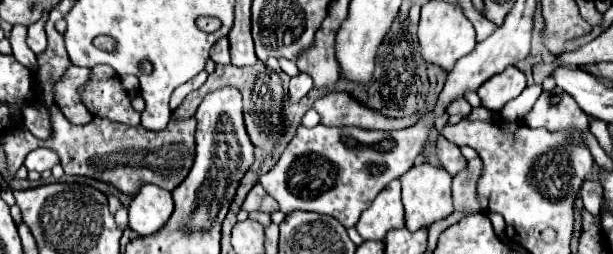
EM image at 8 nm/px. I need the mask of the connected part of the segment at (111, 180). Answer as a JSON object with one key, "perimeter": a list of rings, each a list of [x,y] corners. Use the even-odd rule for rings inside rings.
{"perimeter":[[[56,104],[48,108],[52,120],[52,136],[46,142],[52,142],[50,148],[60,154],[64,174],[86,176],[106,184],[112,184],[126,196],[134,196],[140,186],[156,184],[172,192],[188,176],[194,156],[196,156],[196,118],[182,122],[170,122],[160,132],[144,130],[142,126],[124,126],[118,122],[108,122],[106,118],[94,118],[86,126],[72,126]]]}

